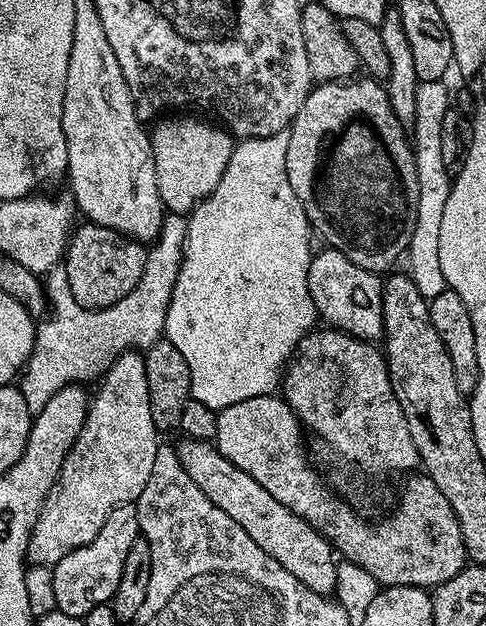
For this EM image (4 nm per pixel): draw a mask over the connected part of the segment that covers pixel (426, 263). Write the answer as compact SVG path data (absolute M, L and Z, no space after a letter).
M443 80L420 82L417 86L417 114L413 129L413 147L417 162L417 226L413 226L413 238L405 253L405 261L411 269L411 281L421 290L421 294L430 302L437 294L448 291L445 274L441 274L441 258L437 255L437 241L441 238L441 217L445 215L445 202L453 183L452 173L445 170L445 161L441 159L441 125L447 109L452 107L453 100L447 93Z

